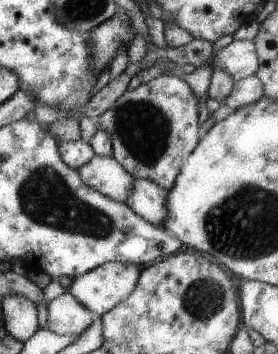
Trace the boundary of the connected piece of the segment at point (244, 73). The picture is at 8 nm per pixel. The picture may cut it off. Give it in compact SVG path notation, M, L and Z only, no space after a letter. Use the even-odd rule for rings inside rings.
M232 40L214 55L213 67L224 70L233 80L239 80L257 72L257 53L252 40Z

